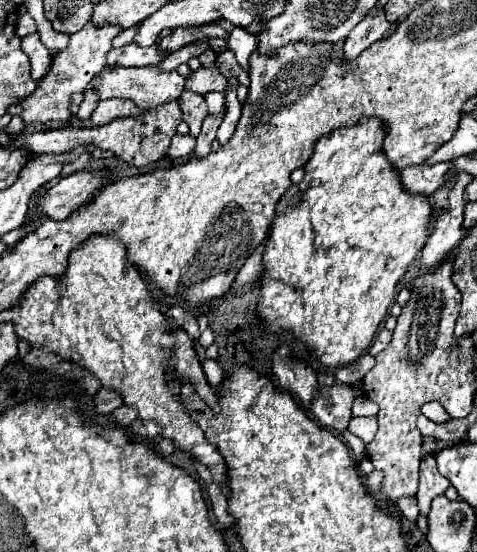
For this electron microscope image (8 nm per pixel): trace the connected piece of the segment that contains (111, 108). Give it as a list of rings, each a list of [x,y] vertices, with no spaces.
[[[102,100],[94,114],[90,116],[94,126],[104,126],[120,116],[142,116],[144,110],[140,110],[136,104],[130,104],[128,100]]]

